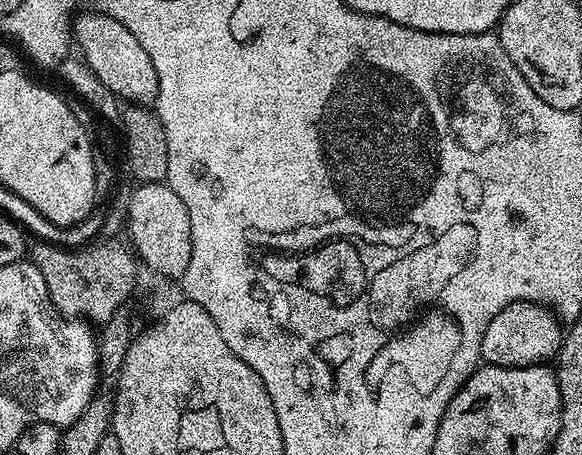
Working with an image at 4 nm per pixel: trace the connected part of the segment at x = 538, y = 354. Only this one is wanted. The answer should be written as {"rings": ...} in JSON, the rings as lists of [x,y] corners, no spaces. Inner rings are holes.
{"rings":[[[517,301],[504,307],[504,311],[488,323],[488,331],[484,331],[482,340],[482,361],[509,369],[541,365],[557,358],[563,336],[564,329],[559,318],[547,306],[536,305],[532,301]]]}

